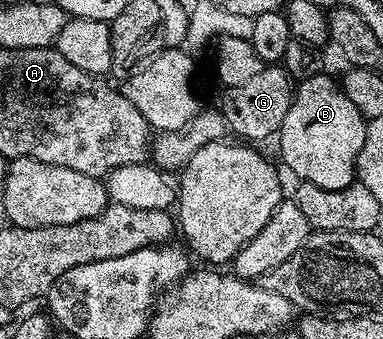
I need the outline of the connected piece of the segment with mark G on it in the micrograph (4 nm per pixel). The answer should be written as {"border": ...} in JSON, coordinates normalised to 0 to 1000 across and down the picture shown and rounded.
{"border":[[[687,195],[668,218],[658,218],[658,230],[648,230],[648,242],[593,260],[577,274],[574,327],[590,351],[593,381],[642,419],[695,413],[702,401],[708,410],[736,378],[742,345],[752,339],[752,313],[762,313],[768,265],[770,251],[744,201]]]}

